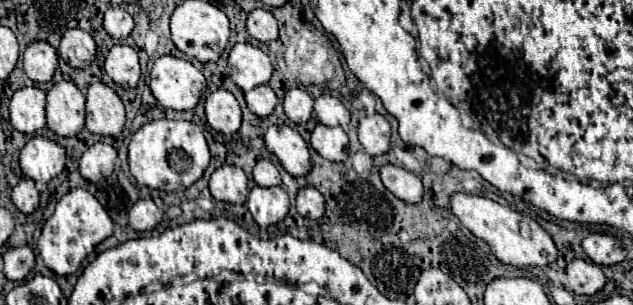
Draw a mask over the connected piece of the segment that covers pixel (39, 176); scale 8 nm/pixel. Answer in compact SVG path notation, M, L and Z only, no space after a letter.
M34 135L20 151L20 169L32 181L48 183L58 173L62 173L64 163L66 163L64 147L40 135Z

